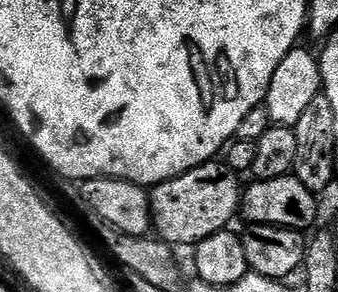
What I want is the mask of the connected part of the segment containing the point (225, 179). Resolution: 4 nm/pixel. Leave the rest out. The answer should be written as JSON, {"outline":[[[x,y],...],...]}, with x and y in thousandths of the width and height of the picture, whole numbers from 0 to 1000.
{"outline":[[[627,548],[494,623],[473,623],[444,654],[456,798],[509,846],[565,849],[648,788],[675,784],[713,719],[707,606],[657,551]]]}

